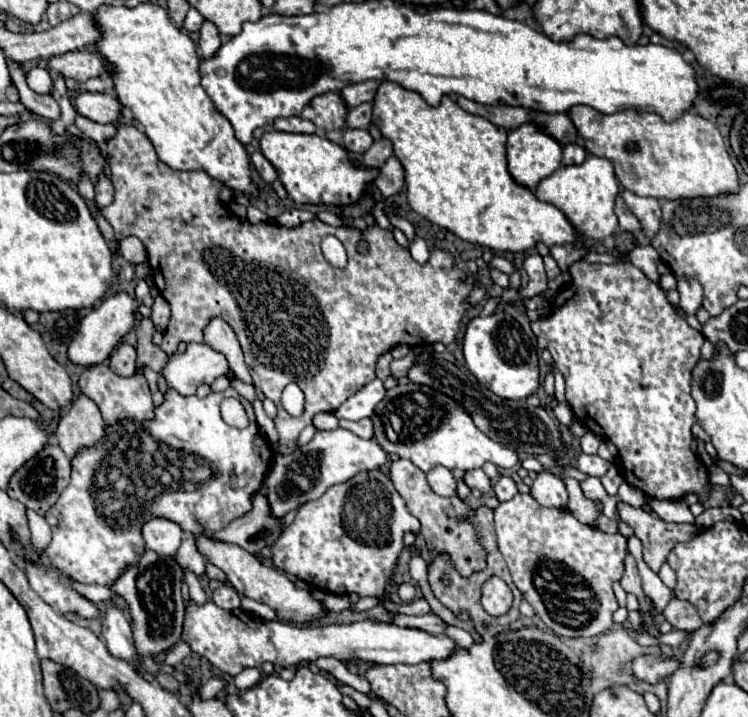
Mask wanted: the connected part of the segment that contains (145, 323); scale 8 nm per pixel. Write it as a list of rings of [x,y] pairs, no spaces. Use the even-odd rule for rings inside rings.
[[[144,318],[138,326],[138,346],[136,346],[138,366],[136,366],[136,374],[140,374],[144,368],[160,372],[162,366],[168,362],[168,354],[160,346],[152,344],[152,334],[154,334],[154,324],[152,324],[152,320]]]

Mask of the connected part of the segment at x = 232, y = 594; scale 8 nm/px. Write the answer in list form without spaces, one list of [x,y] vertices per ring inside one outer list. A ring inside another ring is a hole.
[[[222,584],[218,590],[214,590],[212,600],[216,606],[224,610],[238,610],[240,608],[240,596],[230,584]]]

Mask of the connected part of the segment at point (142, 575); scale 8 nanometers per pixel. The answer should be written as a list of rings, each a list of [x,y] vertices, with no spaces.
[[[146,550],[146,554],[140,558],[140,564],[128,568],[112,584],[112,590],[116,590],[130,606],[134,642],[140,656],[160,654],[164,650],[170,650],[180,640],[186,610],[180,594],[182,580],[184,580],[182,568],[174,558],[164,558],[152,550]]]

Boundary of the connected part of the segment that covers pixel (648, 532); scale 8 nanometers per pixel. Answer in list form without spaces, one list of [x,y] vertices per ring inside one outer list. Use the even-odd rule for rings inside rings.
[[[618,504],[620,518],[634,530],[634,536],[642,542],[642,558],[644,562],[658,572],[660,566],[666,562],[668,552],[678,544],[692,540],[698,528],[694,524],[670,524],[664,520],[652,518],[642,508],[634,508],[630,504]],[[660,522],[660,524],[658,524]]]

